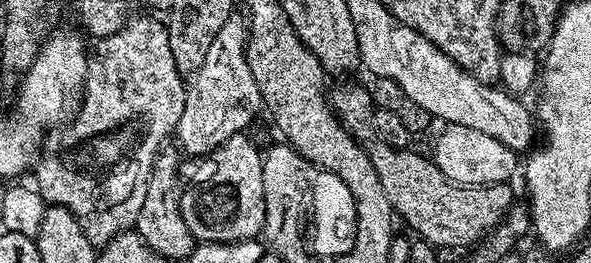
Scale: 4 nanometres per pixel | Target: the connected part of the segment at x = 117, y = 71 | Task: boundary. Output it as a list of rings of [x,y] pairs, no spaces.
[[[152,16],[129,19],[122,30],[97,39],[95,44],[96,52],[94,48],[88,61],[88,76],[84,79],[82,103],[78,109],[78,120],[80,116],[84,132],[57,131],[56,140],[43,145],[34,165],[34,184],[45,205],[65,208],[74,214],[86,238],[90,238],[92,244],[103,246],[119,232],[127,232],[135,225],[138,210],[142,210],[142,201],[146,199],[144,187],[156,155],[165,147],[167,140],[164,139],[175,133],[182,118],[186,80],[174,66],[174,54],[170,54],[170,38],[163,19],[155,20]]]

